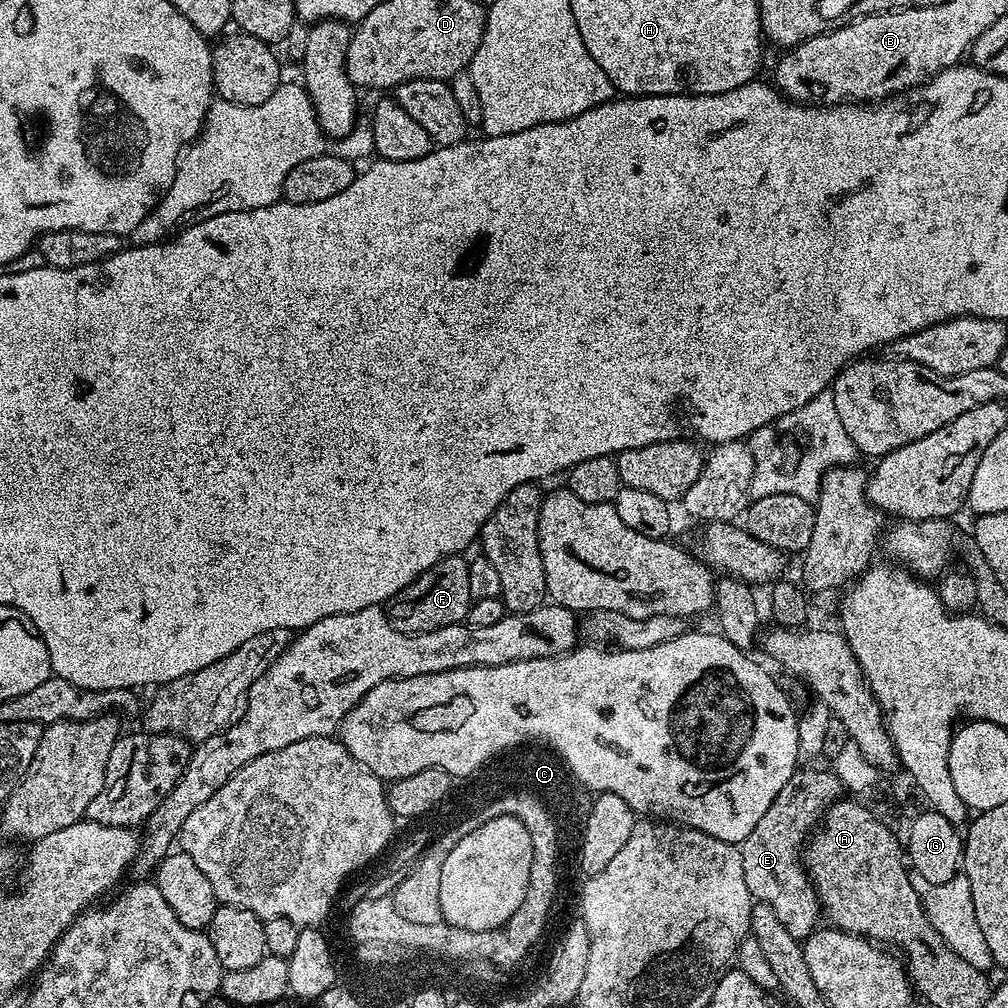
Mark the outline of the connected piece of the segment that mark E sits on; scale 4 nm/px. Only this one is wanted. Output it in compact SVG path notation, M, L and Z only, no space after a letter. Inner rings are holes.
M801 767L790 782L778 790L778 798L770 802L770 810L762 814L758 826L754 826L754 830L750 830L747 838L738 845L742 874L746 874L746 886L753 901L770 906L770 910L778 914L778 922L782 922L782 926L786 926L788 933L798 941L816 931L822 916L816 889L802 863L802 845L828 805L836 803L841 796L840 780L835 771Z

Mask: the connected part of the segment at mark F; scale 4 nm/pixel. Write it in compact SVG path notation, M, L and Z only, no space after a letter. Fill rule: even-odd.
M463 555L448 556L430 566L410 586L393 596L386 605L388 624L399 632L429 632L442 626L463 624L468 618L468 607L473 599L470 594L468 560Z

